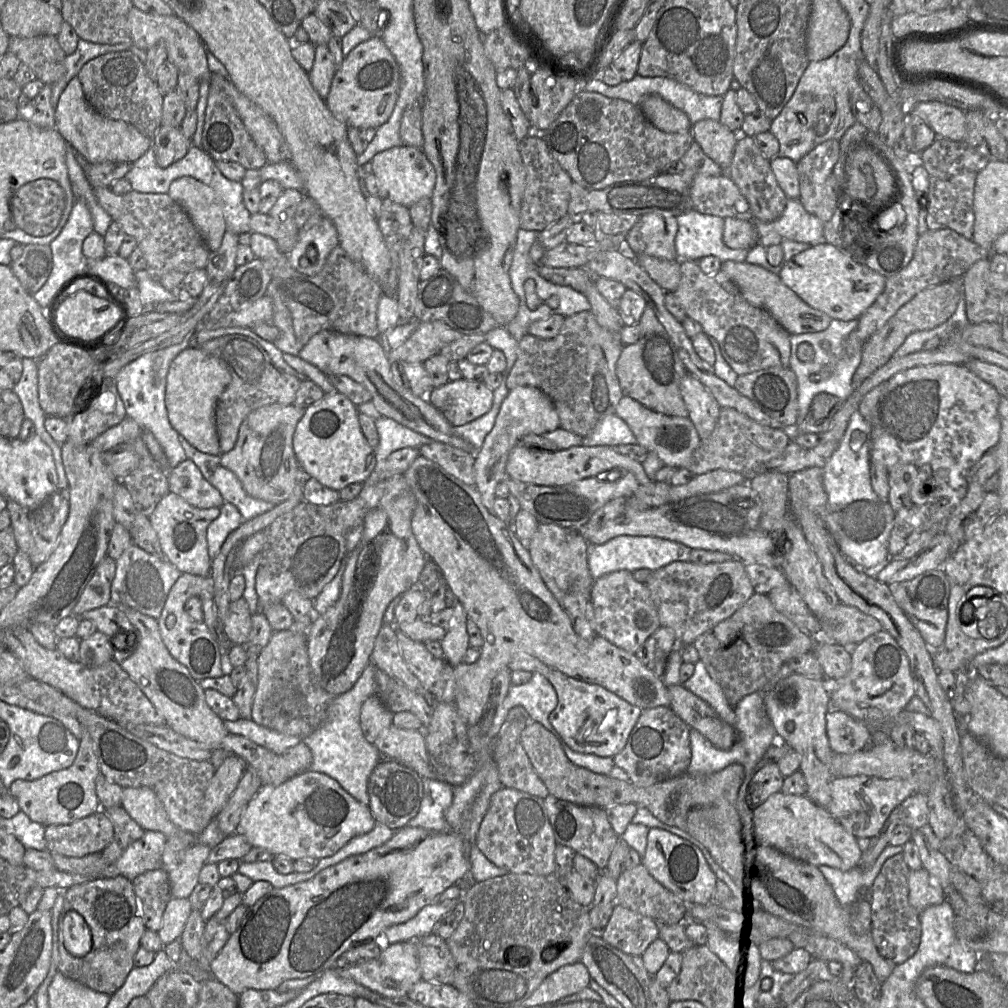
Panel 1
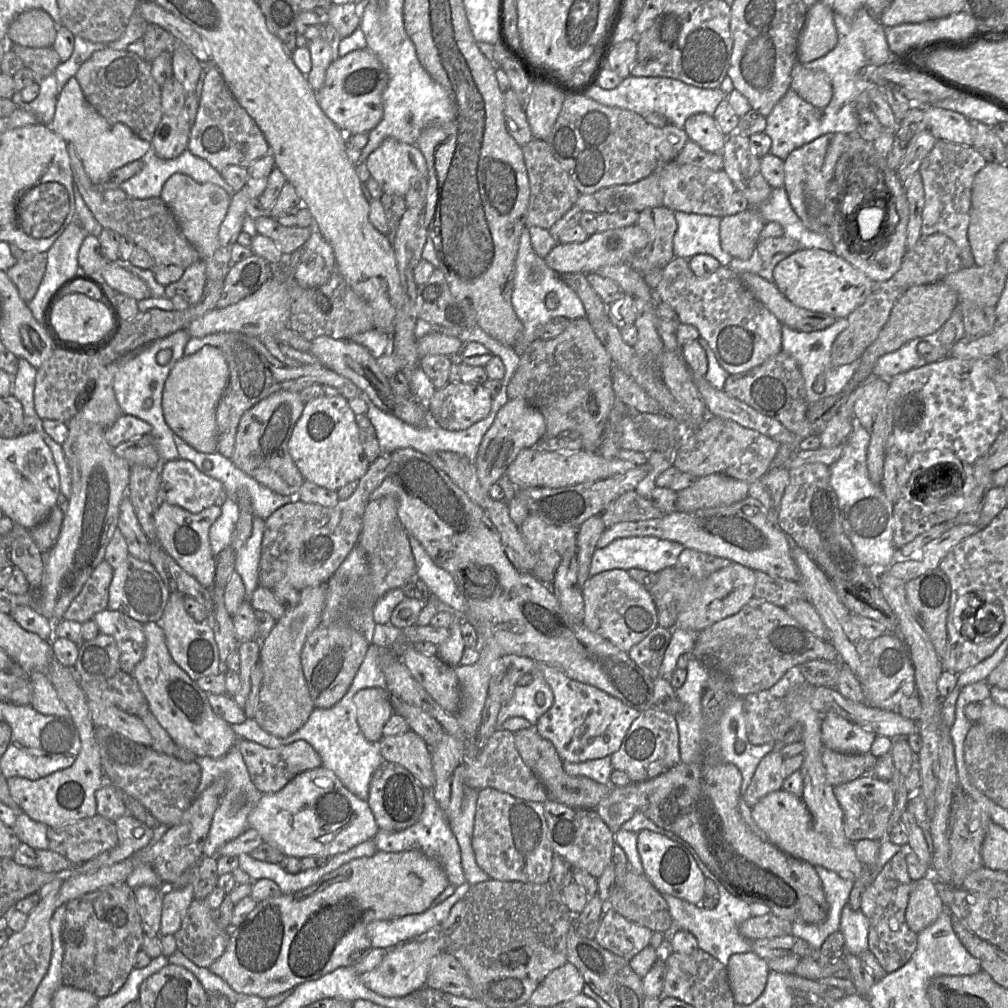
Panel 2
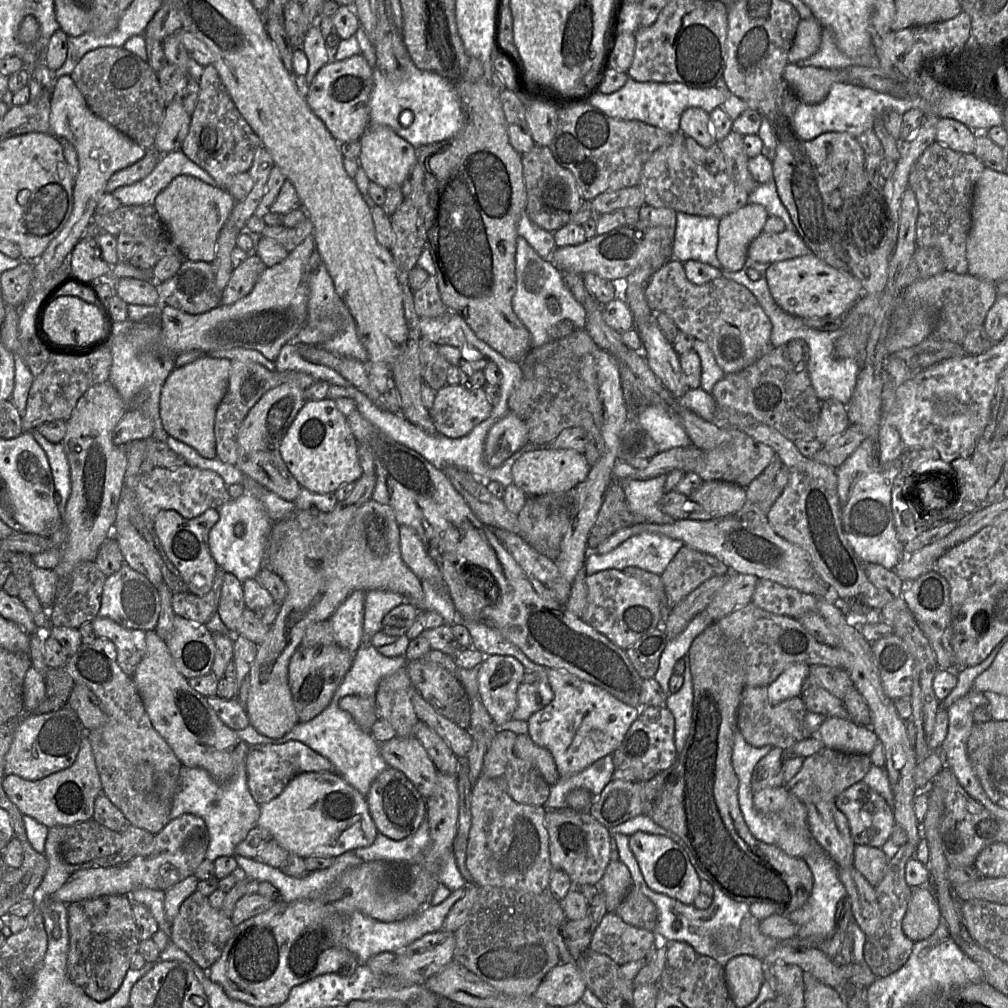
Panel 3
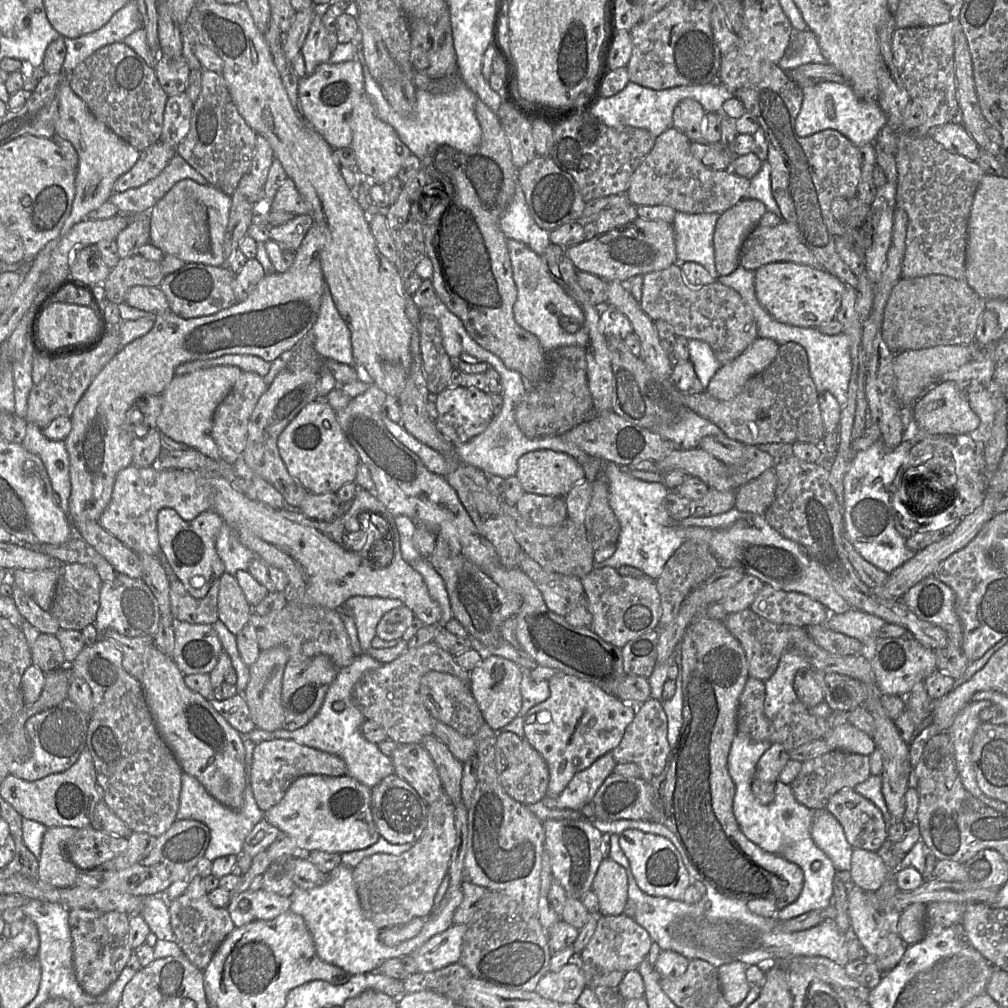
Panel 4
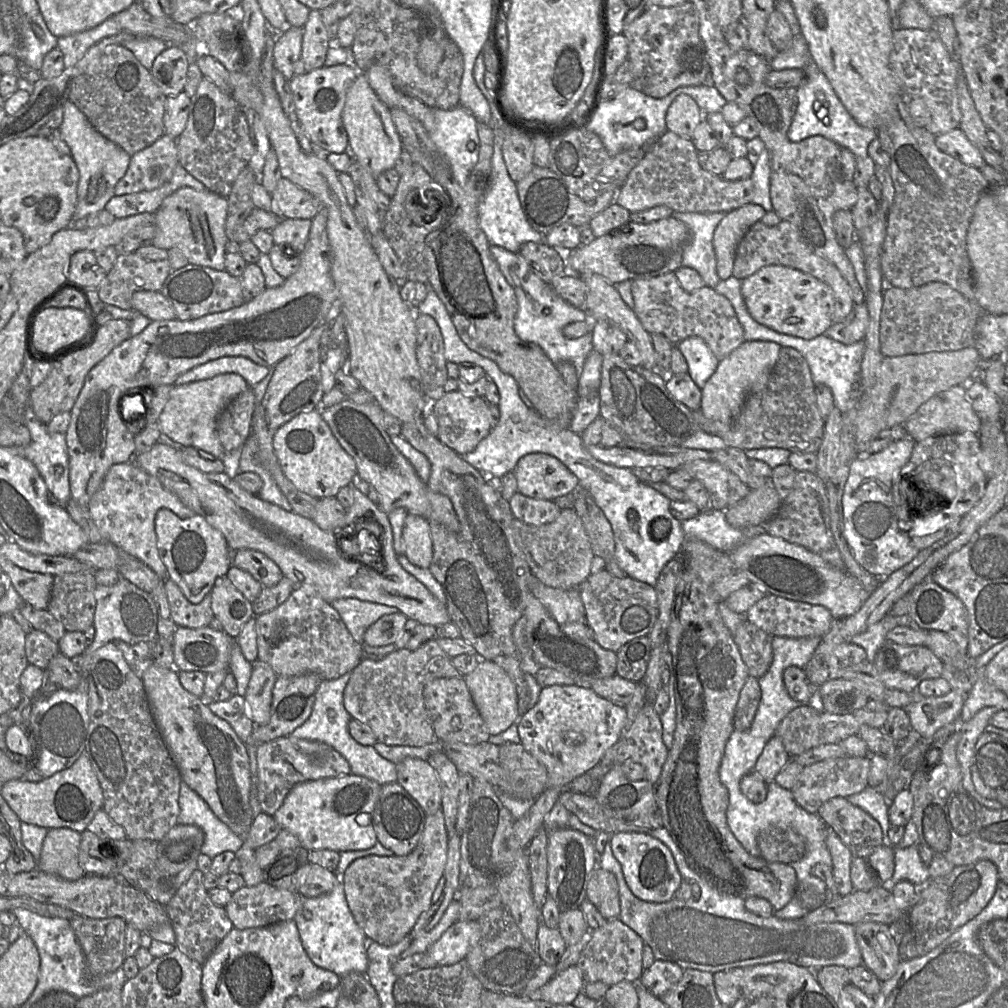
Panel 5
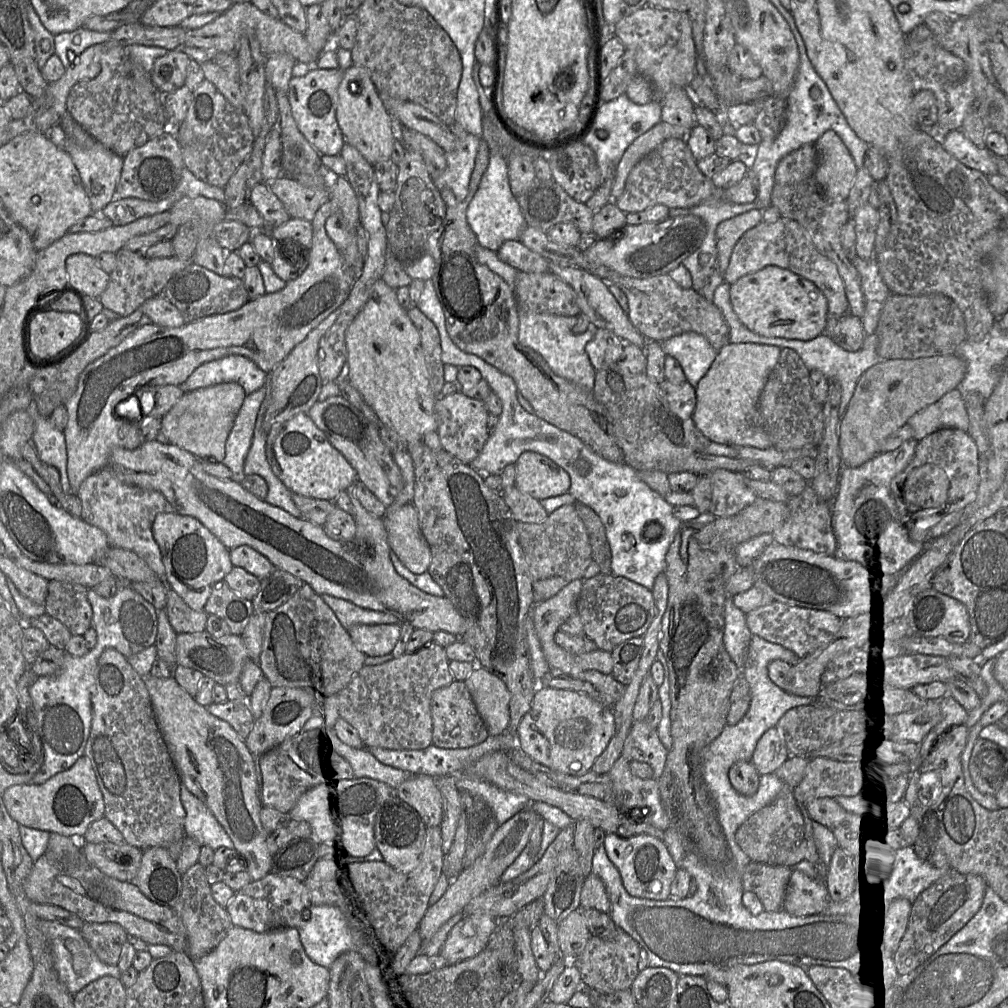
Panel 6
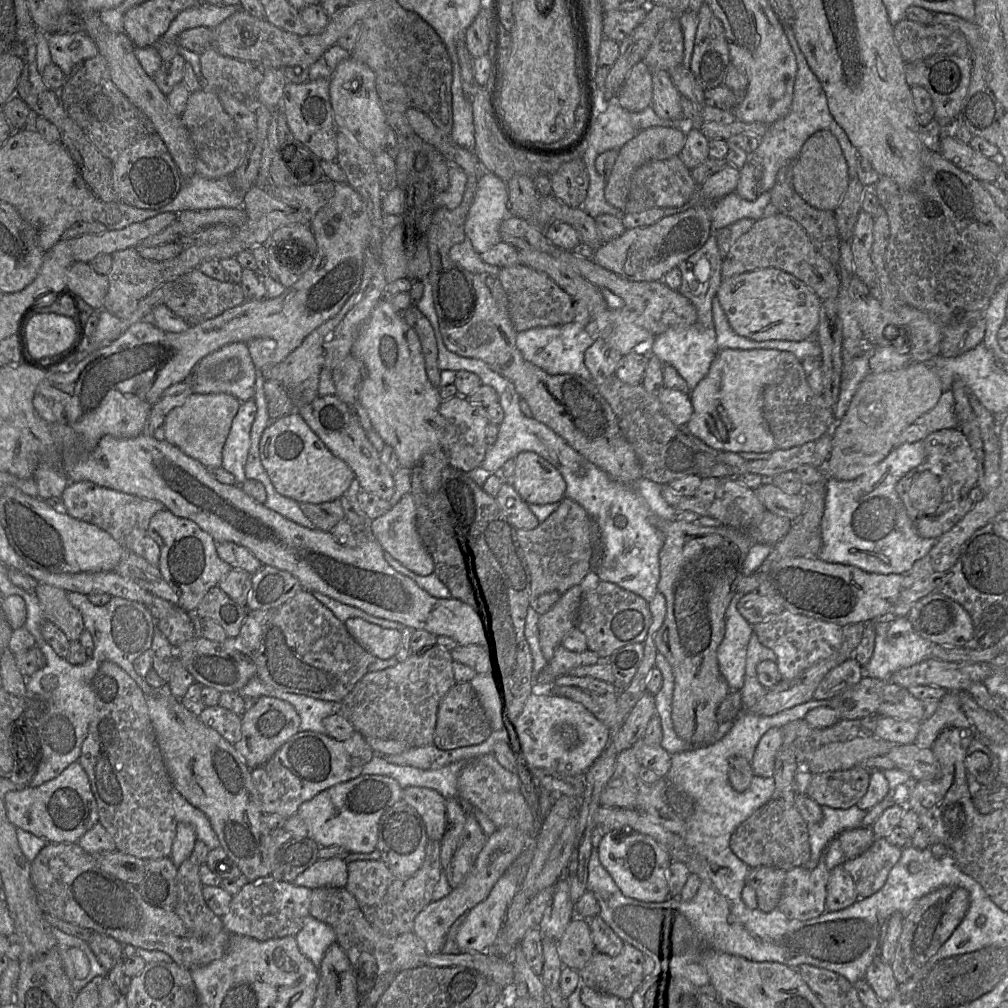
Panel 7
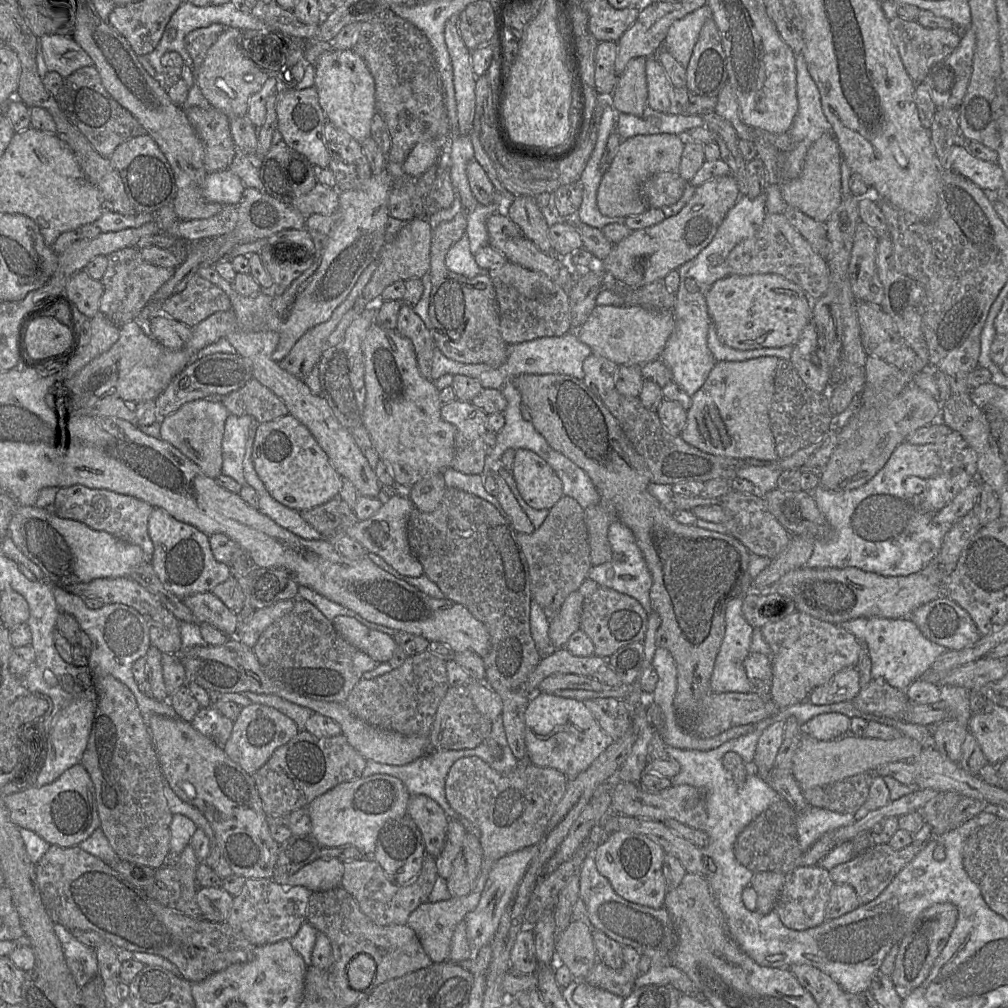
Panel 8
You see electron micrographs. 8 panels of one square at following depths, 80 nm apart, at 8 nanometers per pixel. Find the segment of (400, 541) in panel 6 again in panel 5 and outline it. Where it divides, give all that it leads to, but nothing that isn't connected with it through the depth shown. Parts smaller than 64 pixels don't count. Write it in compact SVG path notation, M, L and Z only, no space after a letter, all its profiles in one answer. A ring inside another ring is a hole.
M408 513L403 526L402 539L407 559L418 567L429 568L433 556L429 521Z

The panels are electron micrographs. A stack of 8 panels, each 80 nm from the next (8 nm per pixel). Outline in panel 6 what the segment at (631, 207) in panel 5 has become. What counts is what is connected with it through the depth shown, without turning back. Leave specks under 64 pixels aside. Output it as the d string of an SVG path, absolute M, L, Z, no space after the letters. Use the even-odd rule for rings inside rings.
M669 138L658 145L634 166L626 180L622 195L615 200L624 213L641 212L655 205L668 208L690 208L706 201L728 201L749 204L756 201L758 180L748 169L745 176L729 188L718 188L699 170L685 139Z

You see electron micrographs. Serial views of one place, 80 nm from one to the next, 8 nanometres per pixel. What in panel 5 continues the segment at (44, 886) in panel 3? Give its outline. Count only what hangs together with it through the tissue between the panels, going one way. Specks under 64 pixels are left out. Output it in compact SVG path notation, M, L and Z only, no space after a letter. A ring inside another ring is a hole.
M52 828L44 838L38 868L66 880L85 875L79 863L80 833L69 828Z

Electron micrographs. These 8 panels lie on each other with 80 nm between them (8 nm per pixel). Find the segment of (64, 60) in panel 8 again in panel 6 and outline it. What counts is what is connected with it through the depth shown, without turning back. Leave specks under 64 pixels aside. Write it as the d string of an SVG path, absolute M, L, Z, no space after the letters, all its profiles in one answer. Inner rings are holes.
M78 28L72 32L63 32L54 37L55 54L66 69L80 63L80 55L89 47L111 39L110 32L92 31Z

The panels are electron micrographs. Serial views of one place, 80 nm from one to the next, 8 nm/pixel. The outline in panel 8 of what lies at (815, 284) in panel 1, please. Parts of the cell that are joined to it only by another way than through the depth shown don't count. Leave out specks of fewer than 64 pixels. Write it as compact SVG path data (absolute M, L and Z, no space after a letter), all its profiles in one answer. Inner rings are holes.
M778 274L728 275L711 286L706 302L717 337L738 350L794 346L812 320L813 301L801 287Z

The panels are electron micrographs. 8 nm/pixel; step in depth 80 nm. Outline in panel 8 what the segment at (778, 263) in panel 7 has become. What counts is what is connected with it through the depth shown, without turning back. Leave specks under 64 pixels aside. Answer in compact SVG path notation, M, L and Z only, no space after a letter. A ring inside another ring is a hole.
M767 211L760 229L732 249L727 258L727 265L729 275L781 275L801 287L811 300L822 297L830 283L826 260L813 250L784 214L771 214Z

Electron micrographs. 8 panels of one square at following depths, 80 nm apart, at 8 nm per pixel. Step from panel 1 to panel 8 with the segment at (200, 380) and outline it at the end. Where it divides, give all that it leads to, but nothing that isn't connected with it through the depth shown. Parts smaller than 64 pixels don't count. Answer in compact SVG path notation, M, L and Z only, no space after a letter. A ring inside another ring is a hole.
M198 399L187 402L177 411L161 418L160 439L170 443L192 460L210 478L222 474L222 441L226 419L230 413L218 399Z

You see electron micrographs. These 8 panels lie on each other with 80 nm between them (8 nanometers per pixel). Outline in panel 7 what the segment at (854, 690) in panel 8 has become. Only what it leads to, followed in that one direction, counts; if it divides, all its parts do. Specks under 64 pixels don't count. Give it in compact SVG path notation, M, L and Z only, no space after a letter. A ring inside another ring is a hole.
M849 658L824 676L813 694L813 699L830 700L857 684L863 676L864 669L861 665L855 658Z

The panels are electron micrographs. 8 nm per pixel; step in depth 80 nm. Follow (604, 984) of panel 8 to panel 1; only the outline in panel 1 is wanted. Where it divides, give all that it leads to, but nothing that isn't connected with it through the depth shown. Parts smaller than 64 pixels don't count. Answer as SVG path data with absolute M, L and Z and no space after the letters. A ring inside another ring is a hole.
M615 903L601 938L622 952L641 956L647 947L659 937L655 920Z

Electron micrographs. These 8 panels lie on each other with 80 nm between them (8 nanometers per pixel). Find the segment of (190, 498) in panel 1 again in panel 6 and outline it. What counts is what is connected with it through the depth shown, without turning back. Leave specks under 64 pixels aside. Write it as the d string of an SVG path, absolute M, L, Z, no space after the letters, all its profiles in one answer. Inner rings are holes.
M103 468L86 478L76 495L82 505L82 520L101 529L110 545L137 554L165 582L165 567L160 548L153 537L152 524L156 515L161 512L177 512L163 494L126 484L108 468Z

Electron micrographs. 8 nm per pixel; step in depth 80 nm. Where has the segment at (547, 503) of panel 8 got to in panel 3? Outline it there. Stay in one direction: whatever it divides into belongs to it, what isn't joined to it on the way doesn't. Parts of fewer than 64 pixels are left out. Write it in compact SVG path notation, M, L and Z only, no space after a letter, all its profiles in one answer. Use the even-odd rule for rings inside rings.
M540 448L524 453L512 467L513 483L528 496L566 492L583 482L590 472L584 453L574 450Z

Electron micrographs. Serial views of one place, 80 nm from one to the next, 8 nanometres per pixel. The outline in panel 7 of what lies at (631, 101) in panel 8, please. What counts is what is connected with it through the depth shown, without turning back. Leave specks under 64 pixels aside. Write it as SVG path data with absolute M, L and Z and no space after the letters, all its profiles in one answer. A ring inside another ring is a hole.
M643 60L636 63L615 96L615 101L632 113L640 113L650 107L653 95L651 72Z

